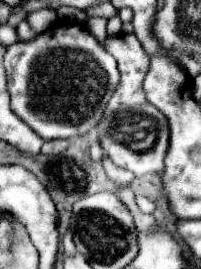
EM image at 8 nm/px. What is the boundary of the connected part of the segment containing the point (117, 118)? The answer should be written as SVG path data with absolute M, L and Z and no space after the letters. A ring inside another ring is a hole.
M133 33L109 37L103 47L117 59L121 71L119 87L113 93L101 123L97 125L97 135L101 139L105 155L113 159L115 165L132 171L136 177L145 175L145 171L163 173L163 159L169 149L169 123L167 117L145 99L143 91L143 79L149 71L151 55L143 49L143 45Z

